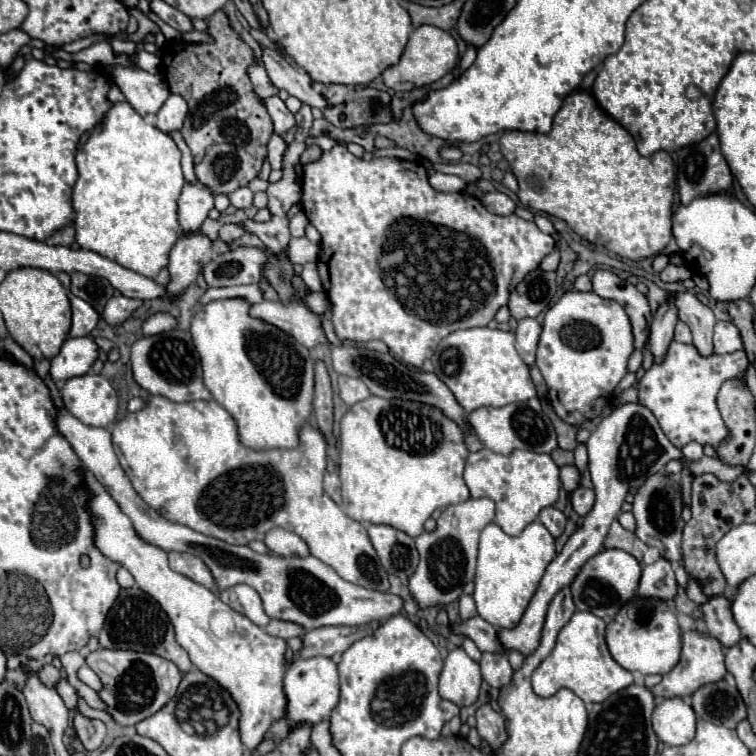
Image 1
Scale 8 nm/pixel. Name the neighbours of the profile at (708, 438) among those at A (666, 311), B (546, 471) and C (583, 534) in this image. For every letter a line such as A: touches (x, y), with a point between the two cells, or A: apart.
A: touches (666, 353)
B: apart
C: touches (659, 425)

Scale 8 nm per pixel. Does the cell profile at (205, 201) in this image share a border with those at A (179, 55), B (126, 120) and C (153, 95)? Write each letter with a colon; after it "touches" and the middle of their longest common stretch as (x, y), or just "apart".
A: touches (206, 187)
B: touches (177, 209)
C: apart

